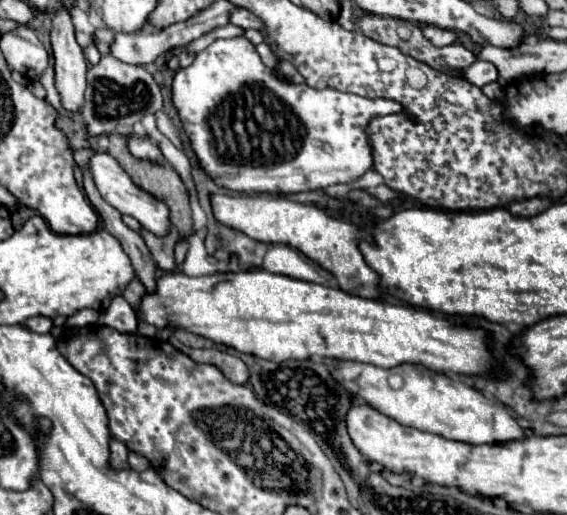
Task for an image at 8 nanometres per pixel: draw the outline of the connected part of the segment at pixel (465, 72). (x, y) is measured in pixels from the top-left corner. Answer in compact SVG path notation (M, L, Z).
M475 61L467 69L459 69L457 71L457 77L467 79L469 83L473 83L477 87L483 87L487 83L497 81L497 69L495 69L495 65L491 65L487 61Z

